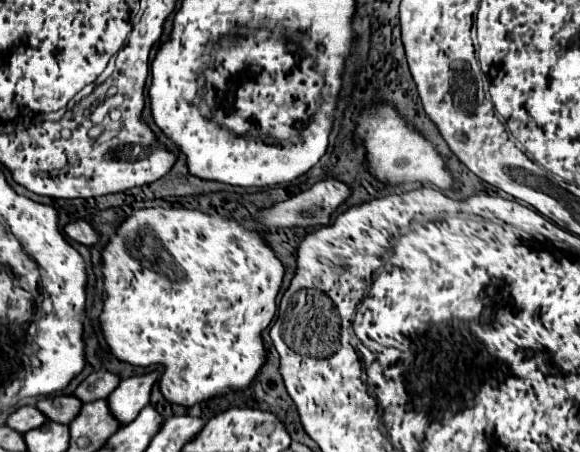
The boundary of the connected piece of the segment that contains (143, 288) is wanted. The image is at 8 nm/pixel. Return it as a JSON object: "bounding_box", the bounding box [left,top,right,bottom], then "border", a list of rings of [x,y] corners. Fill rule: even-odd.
{"bounding_box":[99,180,349,408],"border":[[[323,180],[285,202],[259,210],[251,220],[223,218],[177,206],[133,210],[101,250],[103,294],[99,328],[109,352],[125,364],[157,368],[161,372],[159,390],[169,404],[191,408],[215,396],[247,390],[267,358],[261,332],[277,312],[275,298],[285,274],[281,260],[277,260],[267,242],[269,230],[329,224],[331,214],[347,196],[349,188],[343,182]],[[155,238],[161,240],[161,246],[155,246]]]}

